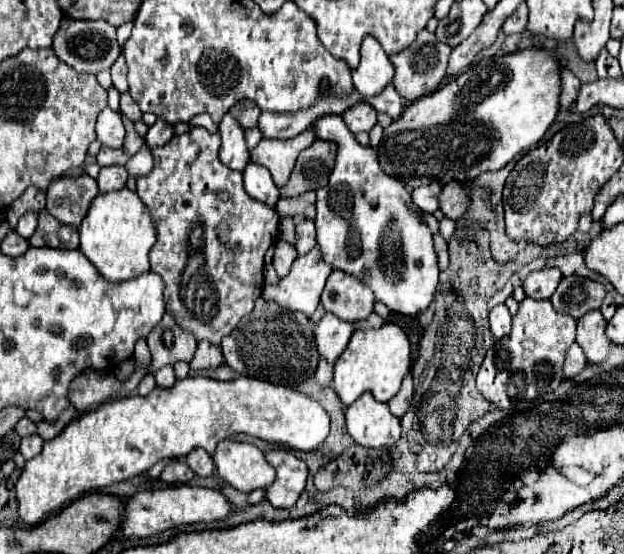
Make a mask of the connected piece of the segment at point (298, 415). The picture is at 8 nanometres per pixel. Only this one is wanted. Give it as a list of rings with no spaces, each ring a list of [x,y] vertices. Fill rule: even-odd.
[[[202,376],[184,378],[184,380],[178,380],[168,390],[156,388],[146,398],[128,396],[128,398],[102,404],[100,408],[80,416],[76,422],[70,422],[50,442],[44,442],[42,452],[36,458],[26,462],[16,482],[18,516],[28,526],[40,524],[50,512],[54,512],[60,506],[66,506],[66,502],[68,504],[76,502],[78,498],[86,496],[90,490],[98,490],[98,488],[140,476],[164,458],[190,454],[190,450],[194,448],[204,448],[208,454],[214,454],[216,444],[232,434],[248,434],[248,436],[266,440],[268,444],[278,444],[290,450],[308,452],[318,448],[326,440],[330,430],[328,420],[330,420],[328,414],[322,410],[322,406],[316,400],[312,400],[310,396],[294,388],[276,386],[264,380],[244,378],[244,376],[230,382],[220,382],[220,380],[202,378]]]

